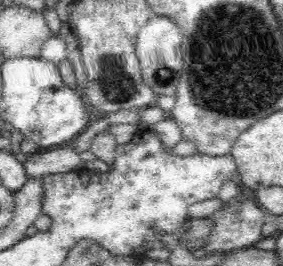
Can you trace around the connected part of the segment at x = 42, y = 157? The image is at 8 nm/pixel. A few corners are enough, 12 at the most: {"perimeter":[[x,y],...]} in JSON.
{"perimeter":[[71,142],[35,152],[24,162],[27,179],[82,168]]}

